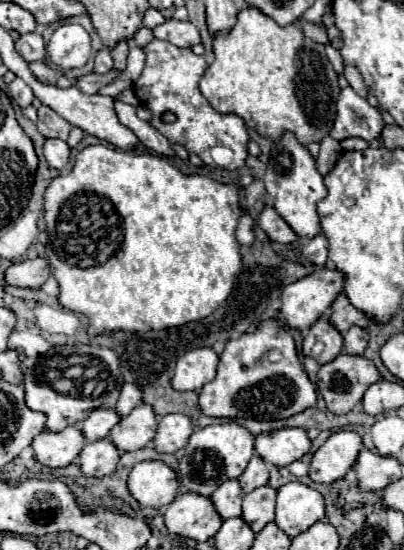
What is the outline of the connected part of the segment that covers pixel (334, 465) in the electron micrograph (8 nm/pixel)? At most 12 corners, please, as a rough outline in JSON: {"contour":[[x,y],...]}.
{"contour":[[336,431],[314,453],[310,479],[332,483],[354,467],[364,443]]}

